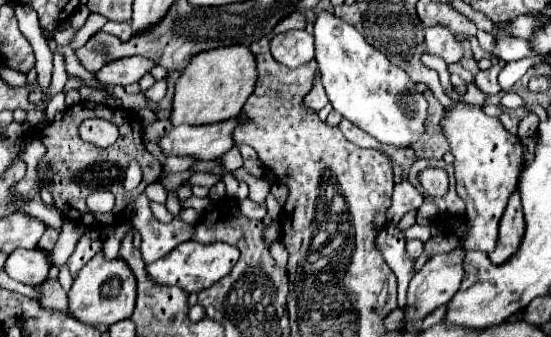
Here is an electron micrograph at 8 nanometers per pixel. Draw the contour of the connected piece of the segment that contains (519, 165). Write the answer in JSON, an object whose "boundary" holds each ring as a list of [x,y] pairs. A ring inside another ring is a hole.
{"boundary":[[[456,102],[454,110],[446,110],[442,130],[454,154],[456,191],[466,206],[468,232],[464,246],[466,250],[480,250],[488,254],[498,242],[500,218],[508,206],[510,194],[518,188],[518,178],[524,170],[524,146],[516,136],[506,132],[498,118],[486,116],[476,104]]]}

